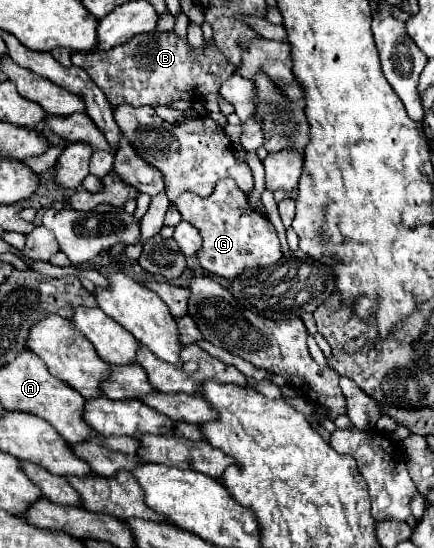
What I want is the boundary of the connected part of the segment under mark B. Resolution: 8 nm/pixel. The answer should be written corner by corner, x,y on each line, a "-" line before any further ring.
173,31
141,33
109,51
77,51
71,55
71,61
91,77
113,107
123,103
133,107
159,107
171,105
173,101
199,101
207,93
219,93
221,83
237,71
215,43
205,43
197,55
187,39
179,39

